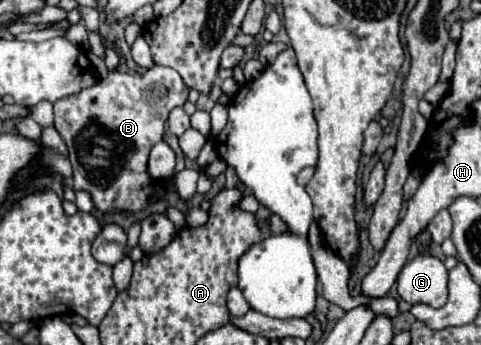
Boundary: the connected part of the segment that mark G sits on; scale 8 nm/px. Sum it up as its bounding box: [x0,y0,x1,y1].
[398,252,448,306]

